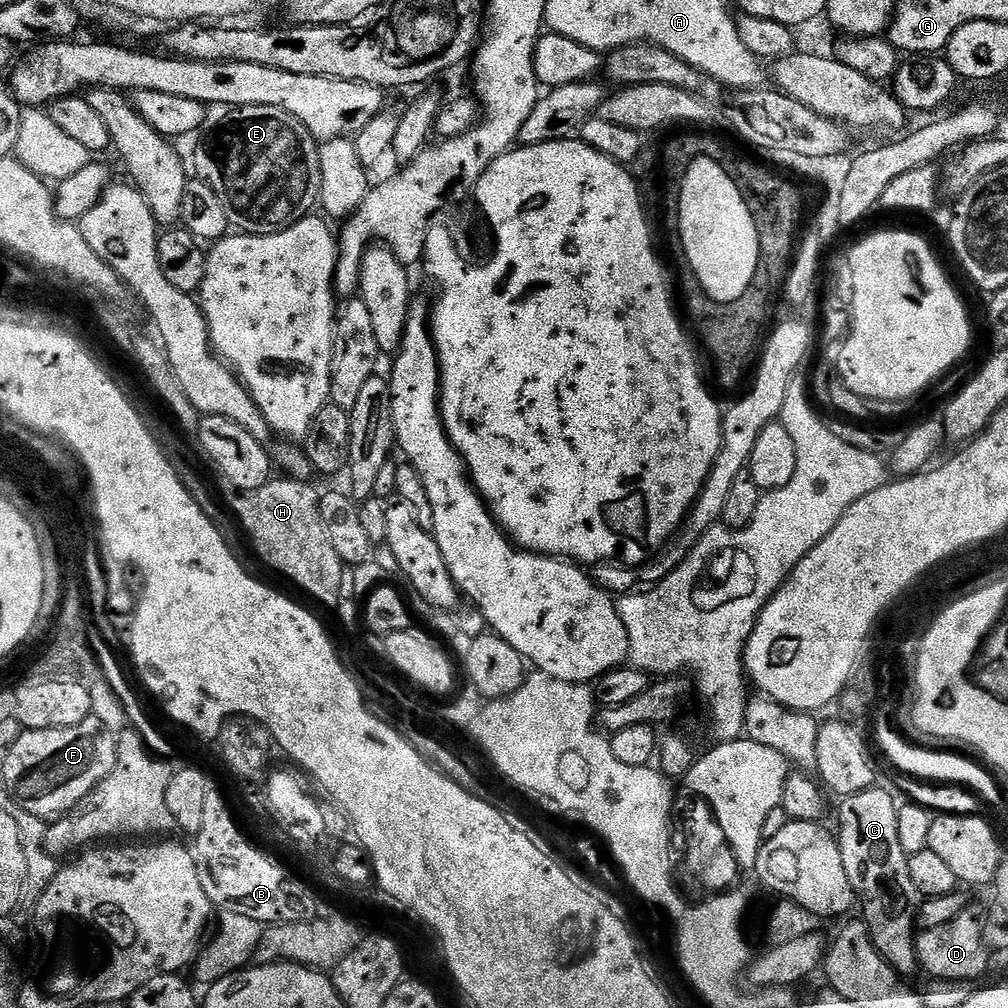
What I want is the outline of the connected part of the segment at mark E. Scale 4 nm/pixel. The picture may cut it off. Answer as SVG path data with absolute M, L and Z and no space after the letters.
M246 106L231 109L224 115L228 116L222 117L212 129L209 127L199 137L195 175L205 180L214 194L218 194L218 202L222 202L226 209L229 225L240 234L269 236L303 220L317 207L320 188L324 184L320 169L320 144L310 130L306 130L294 114L278 106Z

